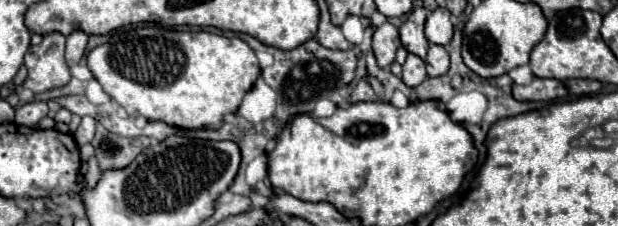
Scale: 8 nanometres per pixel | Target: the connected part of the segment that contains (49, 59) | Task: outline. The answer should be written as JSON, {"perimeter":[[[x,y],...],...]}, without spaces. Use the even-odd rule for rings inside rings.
{"perimeter":[[[49,33],[37,47],[29,47],[25,65],[29,75],[23,83],[33,93],[45,93],[51,89],[65,87],[71,81],[69,67],[63,57],[65,37],[61,33]]]}

